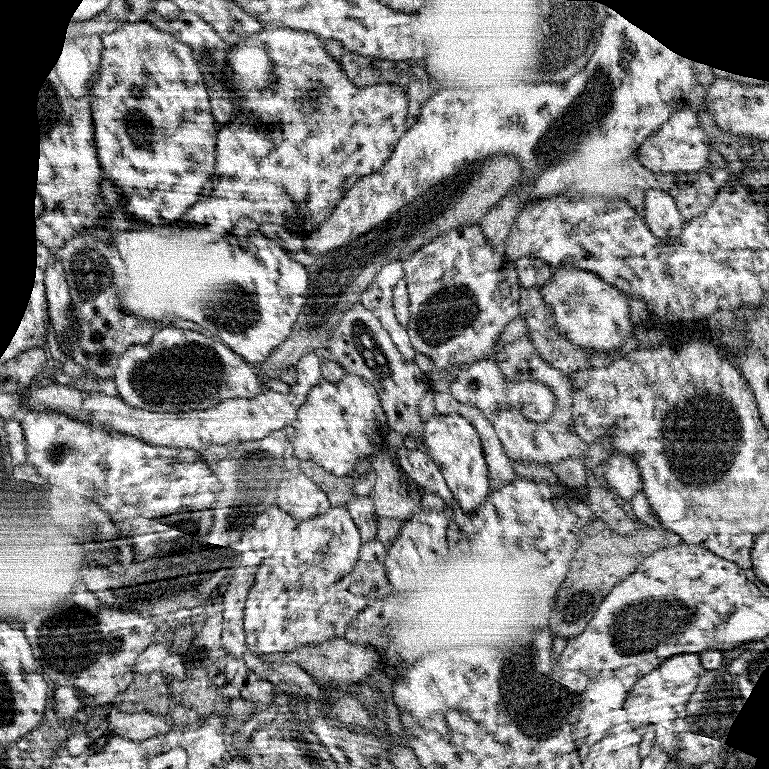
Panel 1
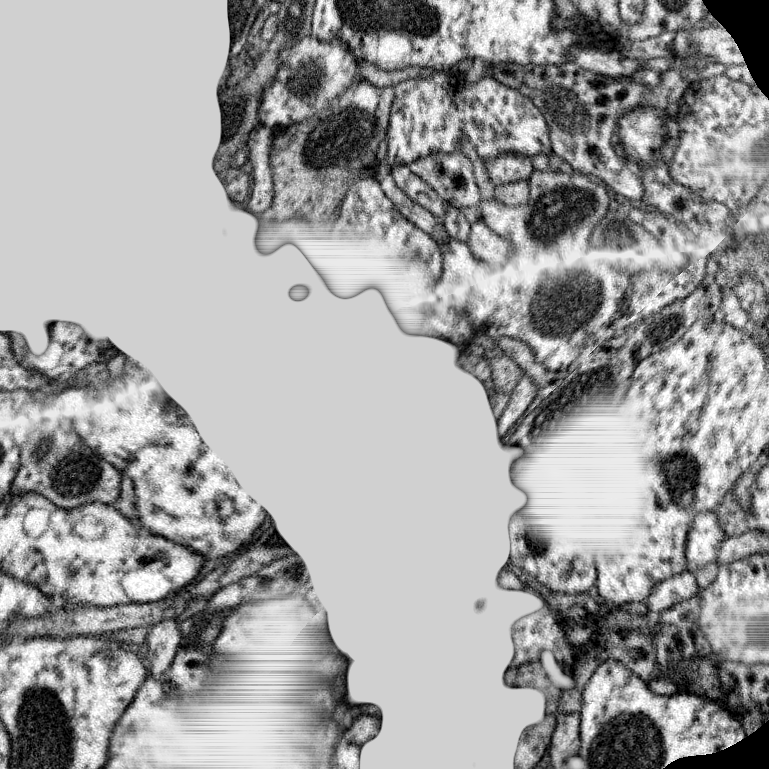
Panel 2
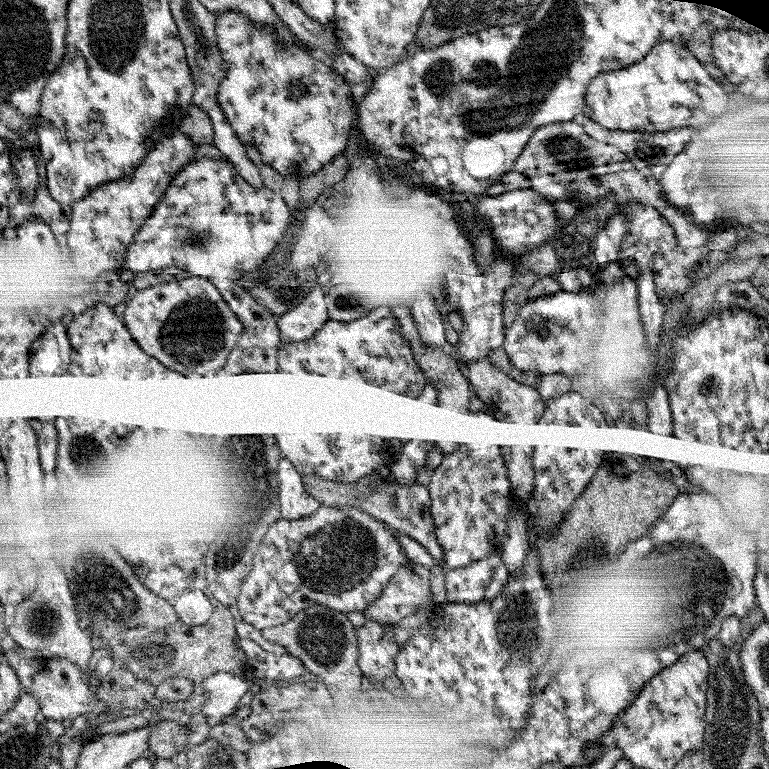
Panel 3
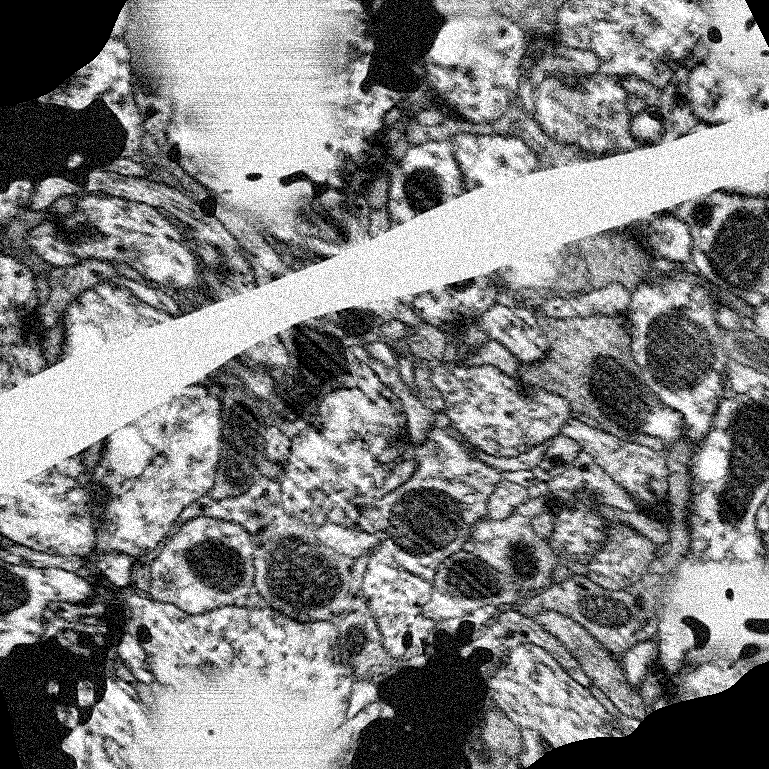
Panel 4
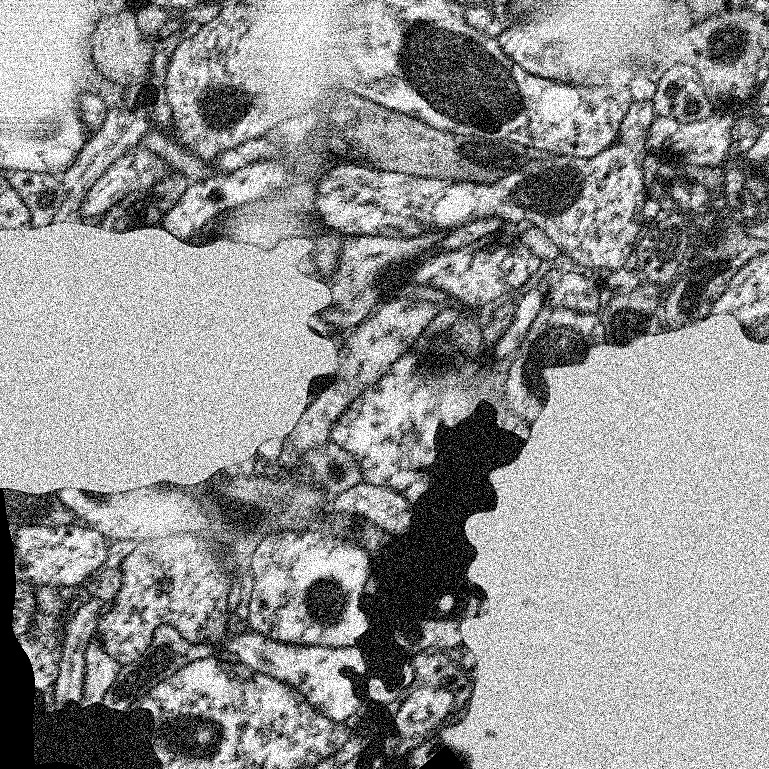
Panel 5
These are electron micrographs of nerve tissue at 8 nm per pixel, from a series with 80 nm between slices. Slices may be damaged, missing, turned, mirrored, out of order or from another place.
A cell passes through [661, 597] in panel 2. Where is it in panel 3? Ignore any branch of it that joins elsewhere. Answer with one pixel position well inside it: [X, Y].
[48, 358]

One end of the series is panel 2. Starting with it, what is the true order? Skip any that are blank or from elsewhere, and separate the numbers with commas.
2, 4, 3, 5, 1

